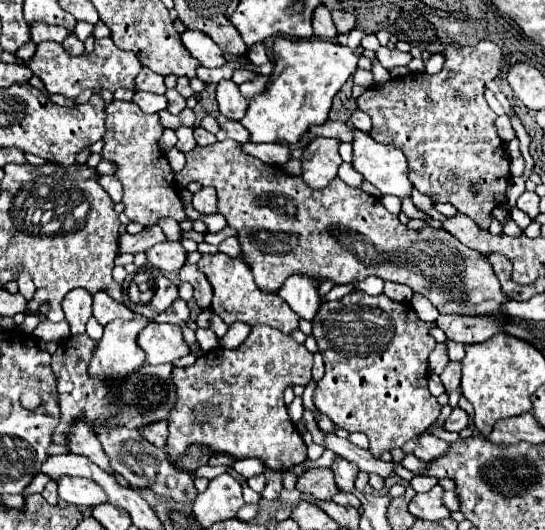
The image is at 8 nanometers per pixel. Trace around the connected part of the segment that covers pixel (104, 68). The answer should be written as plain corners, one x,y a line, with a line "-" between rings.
95,39
95,51
91,55
79,55
73,57
69,55
61,43
53,43
53,41
45,41
41,45
37,45
37,53
35,57
27,63
27,67
43,81
45,89
49,93
61,93
69,99
77,99
85,89
107,89
107,91
117,91
119,87
123,89
133,89
135,77
141,71
141,61
137,59
137,55
121,51
113,39

